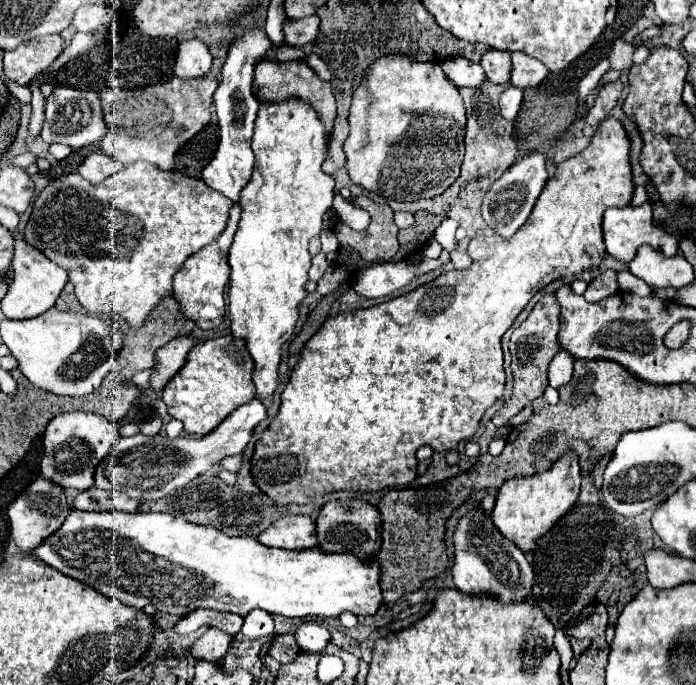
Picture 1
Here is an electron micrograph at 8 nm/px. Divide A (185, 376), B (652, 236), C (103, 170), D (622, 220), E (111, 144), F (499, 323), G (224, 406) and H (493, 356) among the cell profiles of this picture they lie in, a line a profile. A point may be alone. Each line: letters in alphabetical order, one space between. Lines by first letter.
A G
B D
C
E
F H

